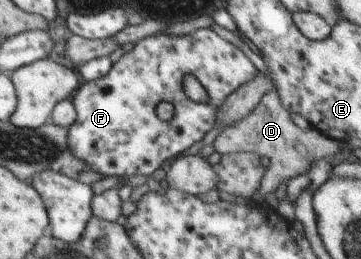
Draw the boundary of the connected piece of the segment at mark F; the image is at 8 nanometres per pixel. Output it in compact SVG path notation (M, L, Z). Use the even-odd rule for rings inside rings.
M199 29L195 32L182 35L170 35L167 33L157 33L156 35L145 37L139 42L136 42L132 47L126 49L124 55L106 72L105 76L101 78L85 81L84 84L79 85L79 88L71 96L72 105L76 110L76 117L73 121L73 124L70 124L67 128L68 130L68 149L69 152L72 152L72 155L75 158L78 158L80 161L83 161L86 166L91 171L99 172L103 178L107 176L117 176L122 181L128 176L135 176L135 174L141 174L141 176L151 176L157 168L163 167L167 162L171 162L175 157L183 155L185 152L193 151L197 149L200 145L201 140L207 132L209 132L216 125L216 115L218 114L218 109L224 102L224 100L232 93L235 92L241 85L244 85L246 82L252 81L253 77L256 77L256 74L259 73L255 69L255 66L244 56L243 52L240 52L235 46L229 42L223 40L215 31L212 29ZM191 74L195 76L197 80L201 83L201 86L205 89L209 99L207 102L193 102L183 91L183 78ZM159 102L170 102L174 106L174 117L169 122L164 122L157 117L157 104Z

